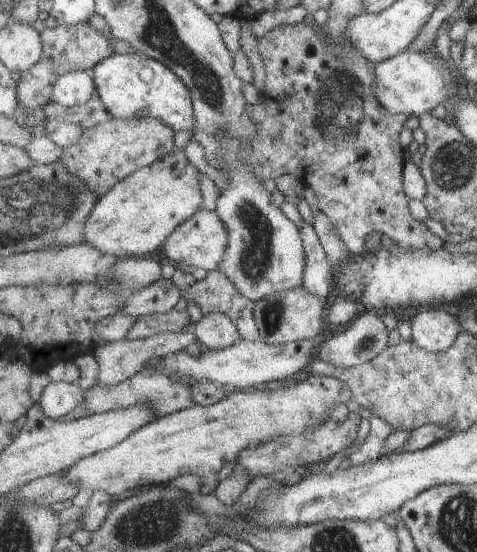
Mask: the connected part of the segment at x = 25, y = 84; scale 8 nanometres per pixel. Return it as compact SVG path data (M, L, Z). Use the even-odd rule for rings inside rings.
M91 23L75 26L58 25L53 29L46 28L40 35L44 48L41 62L31 67L29 71L23 72L18 83L18 106L23 103L25 109L45 108L52 103L53 83L61 75L66 75L71 71L91 72L95 65L99 65L101 61L105 61L114 53L110 38L103 37Z

